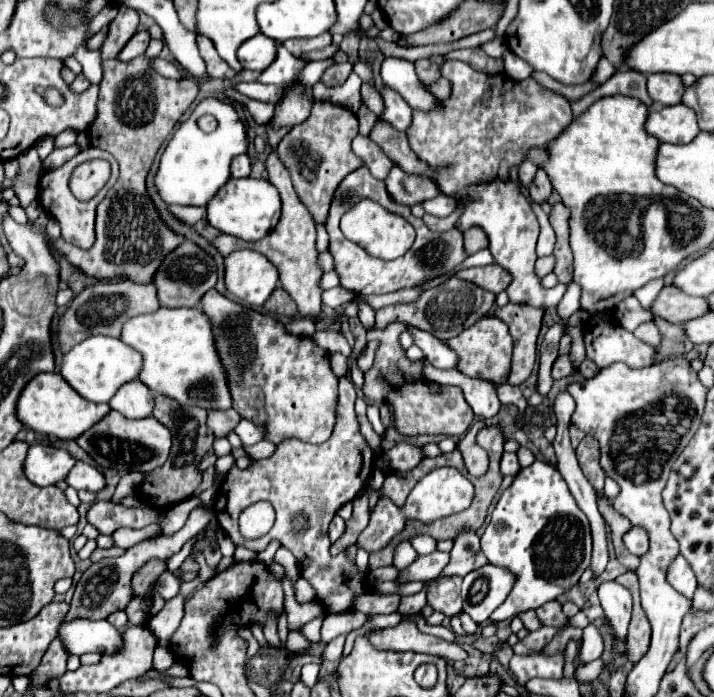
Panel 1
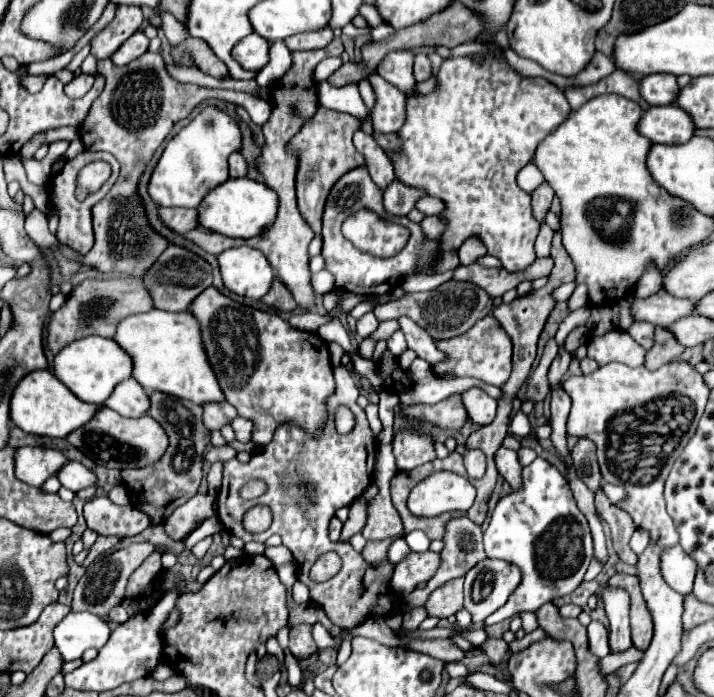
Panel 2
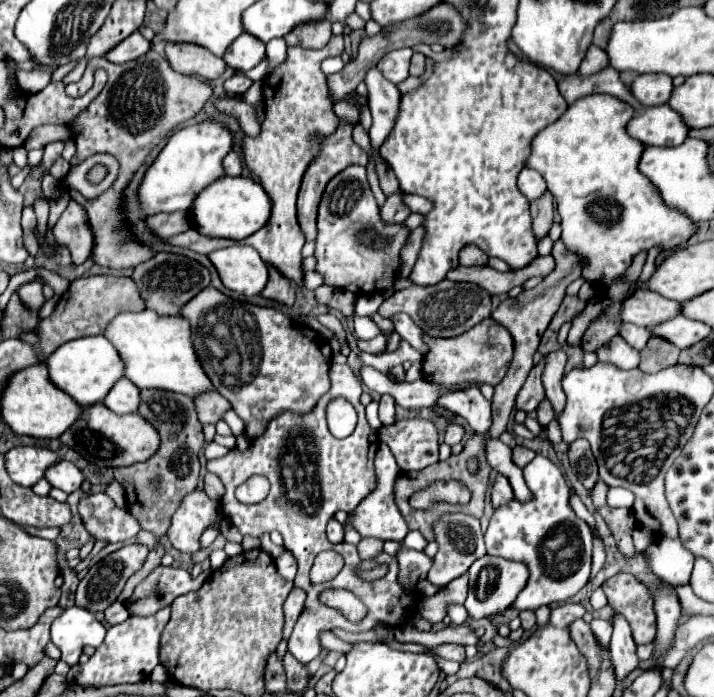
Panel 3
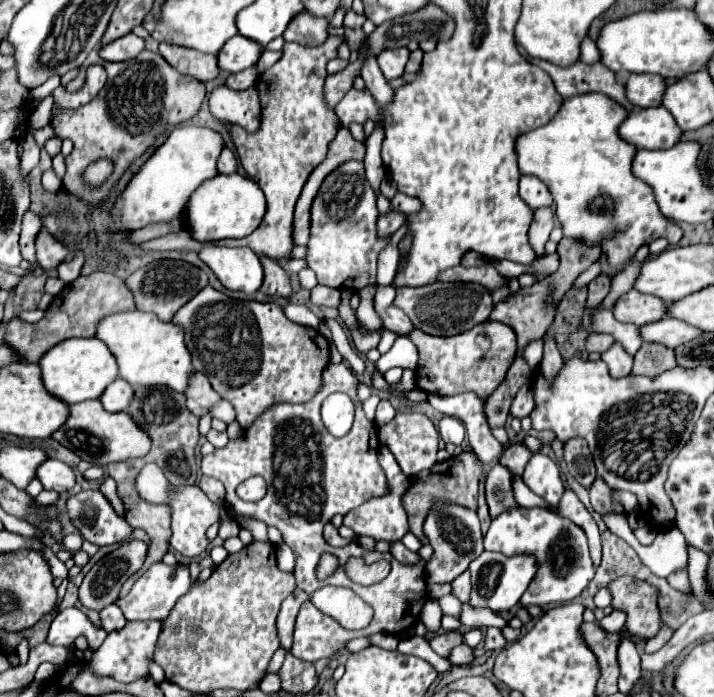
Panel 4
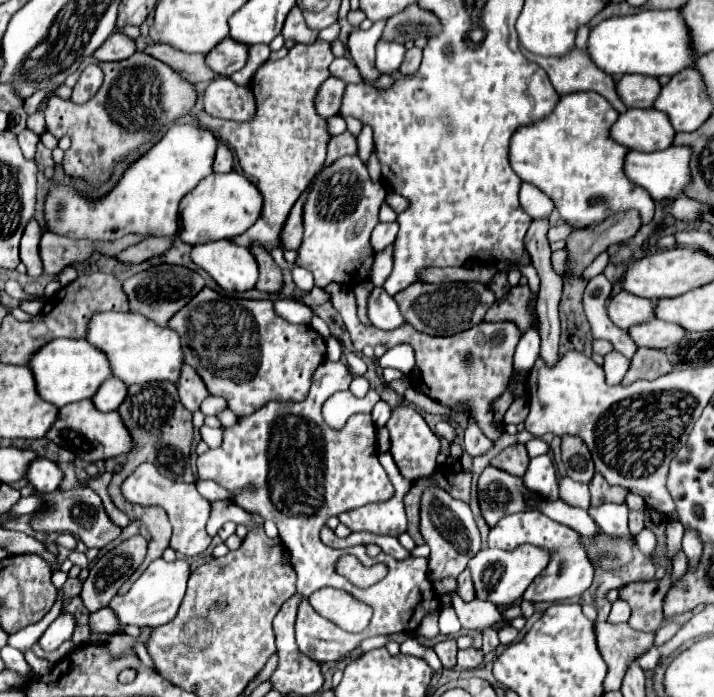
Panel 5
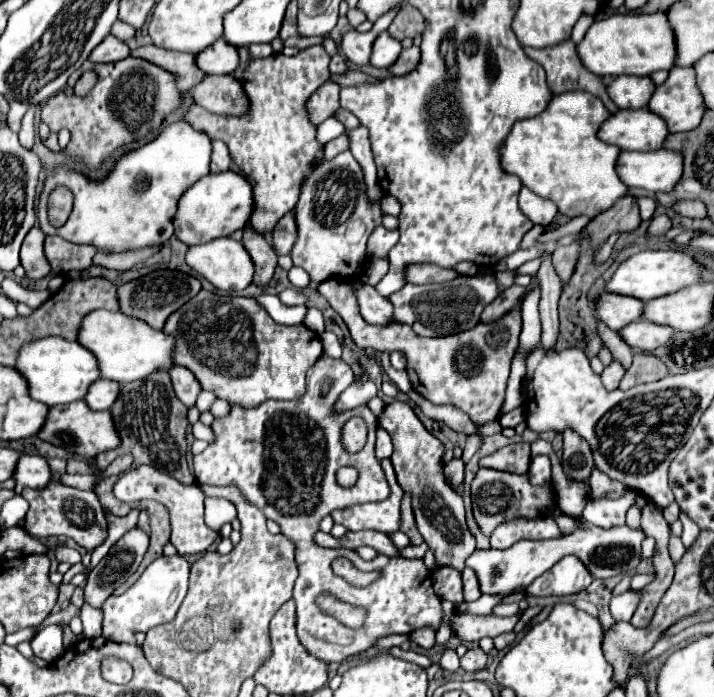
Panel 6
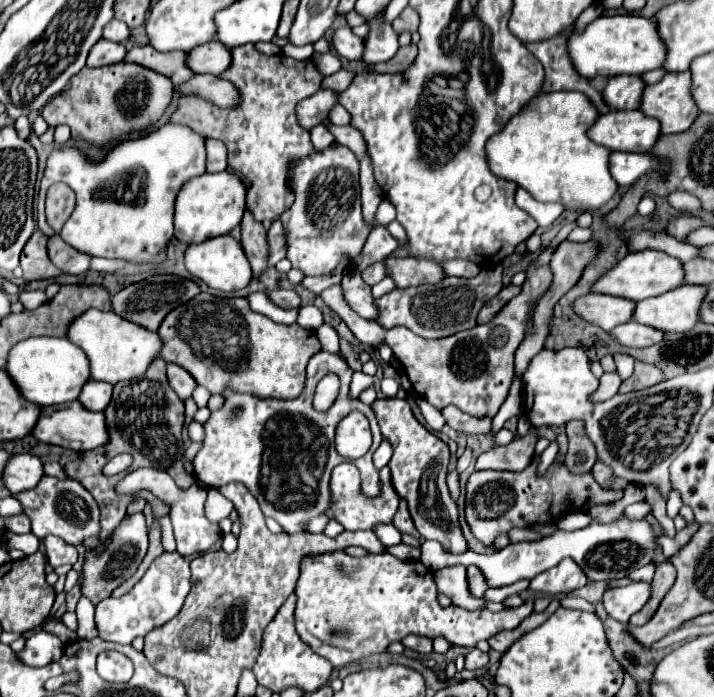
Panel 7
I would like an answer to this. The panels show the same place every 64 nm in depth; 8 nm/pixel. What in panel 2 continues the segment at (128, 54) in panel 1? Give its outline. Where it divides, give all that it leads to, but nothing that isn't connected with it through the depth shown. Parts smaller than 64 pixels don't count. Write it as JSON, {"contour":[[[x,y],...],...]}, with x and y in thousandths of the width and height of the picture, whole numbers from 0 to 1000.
{"contour":[[[193,43],[190,49],[185,49],[162,75],[160,75],[160,80],[157,80],[157,89],[160,92],[179,92],[179,89],[185,89],[185,86],[190,86],[193,80],[199,80],[204,72],[207,72],[207,63],[210,63],[210,57],[202,52],[202,46],[199,43]]]}

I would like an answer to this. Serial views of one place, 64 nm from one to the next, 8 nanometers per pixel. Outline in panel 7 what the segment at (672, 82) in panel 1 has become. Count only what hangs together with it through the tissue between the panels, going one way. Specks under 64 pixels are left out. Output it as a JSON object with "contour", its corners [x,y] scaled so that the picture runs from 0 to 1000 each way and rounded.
{"contour":[[[860,109],[843,129],[843,138],[860,158],[894,158],[902,123],[896,109]]]}

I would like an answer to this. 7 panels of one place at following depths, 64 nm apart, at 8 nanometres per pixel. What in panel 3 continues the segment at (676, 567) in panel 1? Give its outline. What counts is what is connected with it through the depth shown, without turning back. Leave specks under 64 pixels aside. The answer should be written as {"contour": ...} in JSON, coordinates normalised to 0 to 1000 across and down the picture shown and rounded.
{"contour":[[[922,775],[902,795],[910,798],[910,815],[916,824],[936,835],[941,844],[961,841],[966,835],[972,798],[964,792],[955,778],[947,775]]]}

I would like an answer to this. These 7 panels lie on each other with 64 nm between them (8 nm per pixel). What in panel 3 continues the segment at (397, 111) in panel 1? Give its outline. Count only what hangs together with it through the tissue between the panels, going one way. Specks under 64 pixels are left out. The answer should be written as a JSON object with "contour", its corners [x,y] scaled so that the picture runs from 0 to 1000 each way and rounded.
{"contour":[[[529,98],[515,100],[513,123],[515,123],[515,152],[521,161],[518,201],[521,212],[532,212],[555,178],[563,135],[549,118],[543,118],[532,106]]]}

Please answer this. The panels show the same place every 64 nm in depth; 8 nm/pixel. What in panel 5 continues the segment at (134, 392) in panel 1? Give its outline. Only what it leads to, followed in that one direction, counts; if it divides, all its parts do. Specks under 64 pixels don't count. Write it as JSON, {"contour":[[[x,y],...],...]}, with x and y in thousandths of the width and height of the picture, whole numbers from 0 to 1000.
{"contour":[[[154,542],[140,554],[140,562],[134,562],[129,577],[143,591],[157,591],[165,588],[165,582],[174,577],[176,568],[179,568],[179,554],[165,542]]]}

